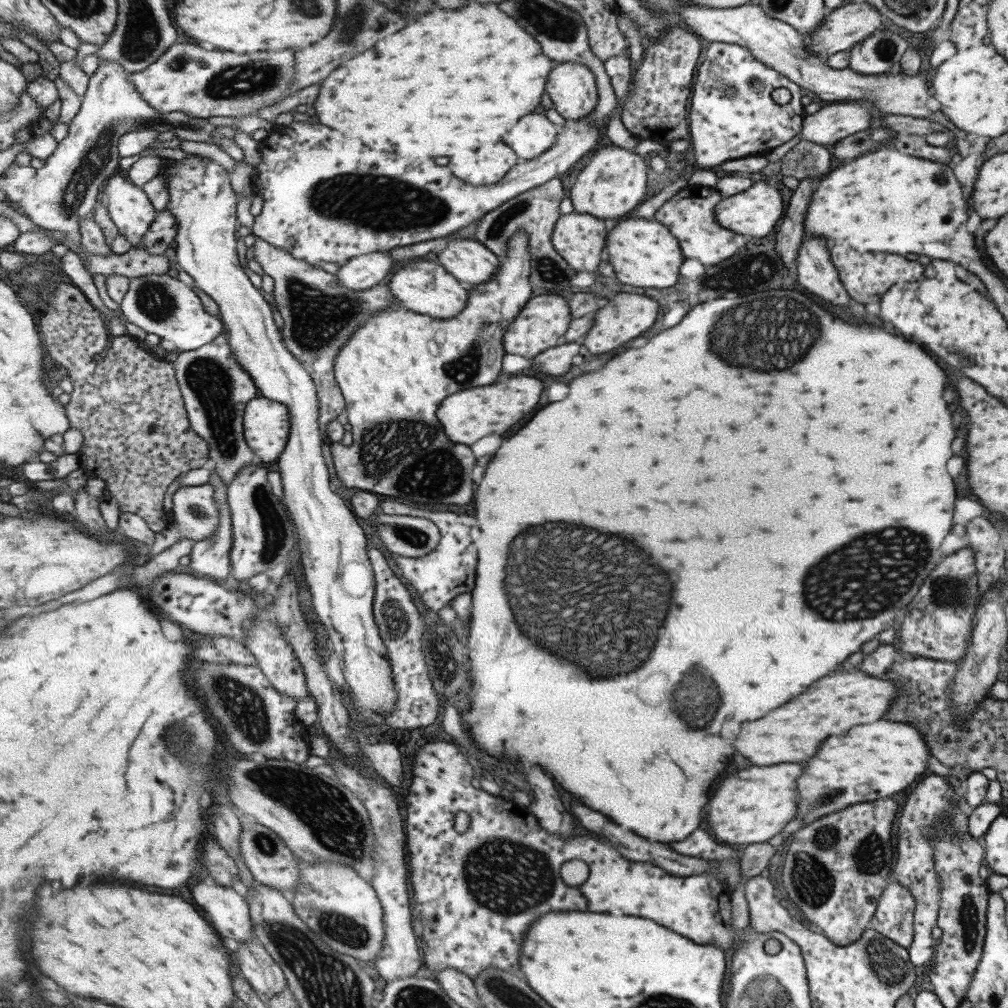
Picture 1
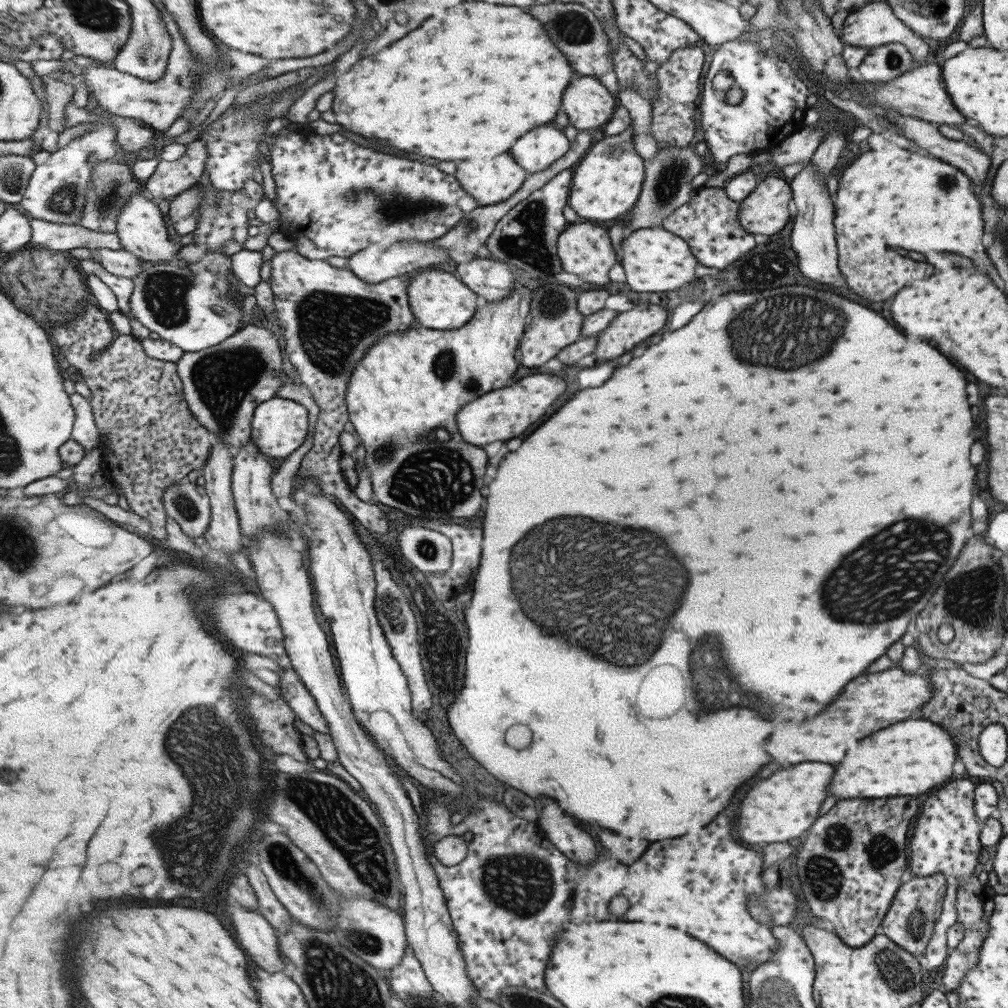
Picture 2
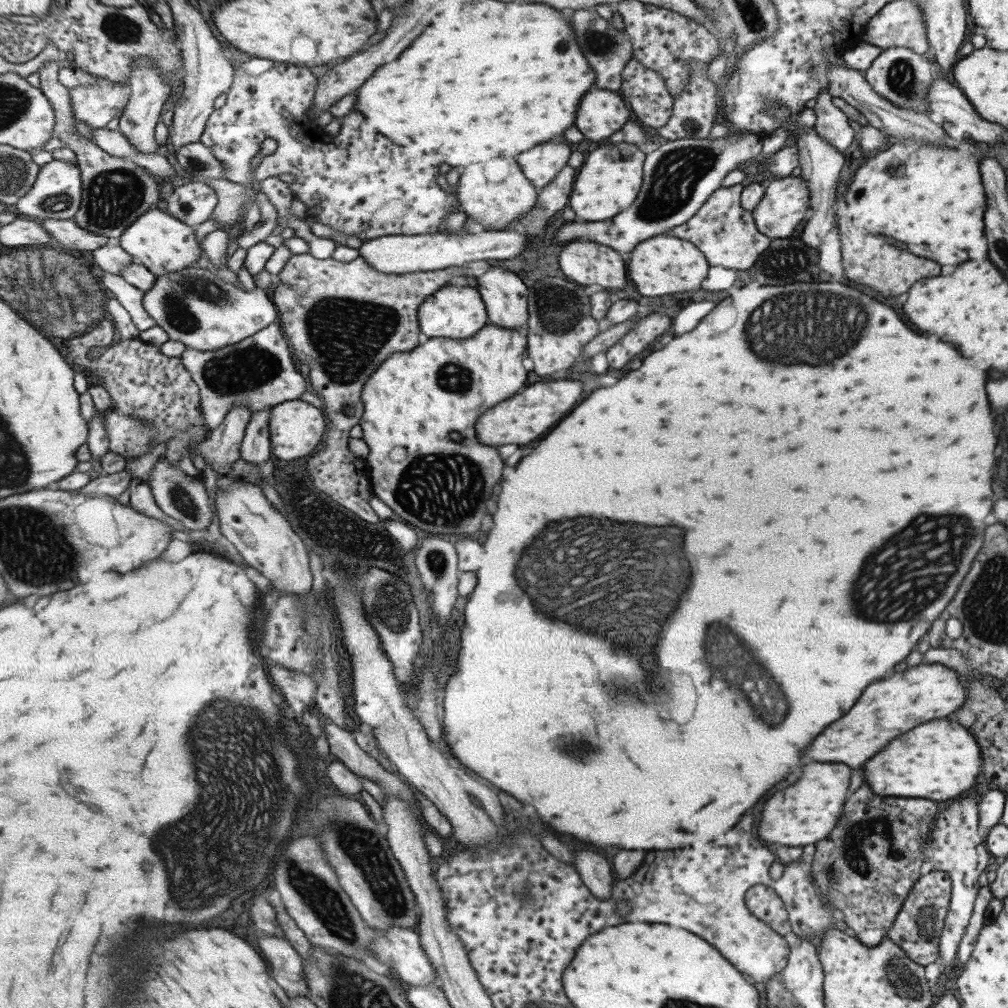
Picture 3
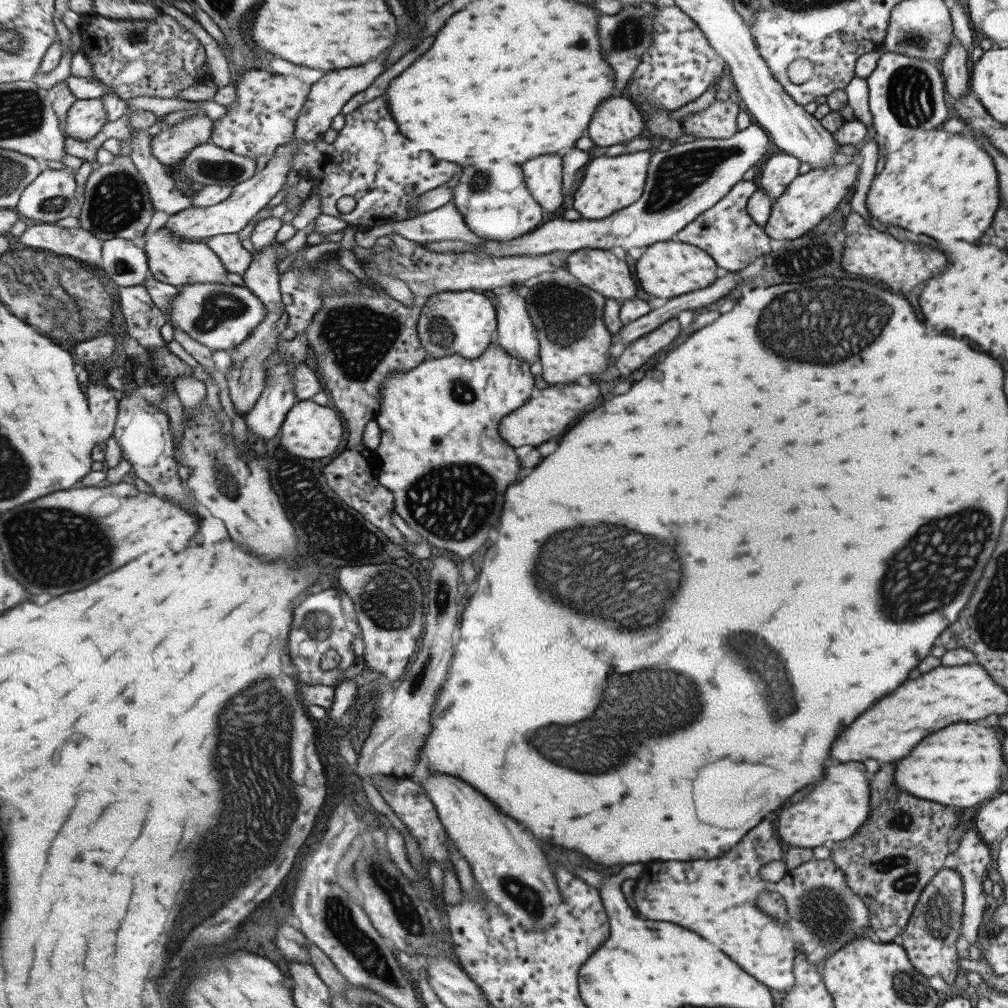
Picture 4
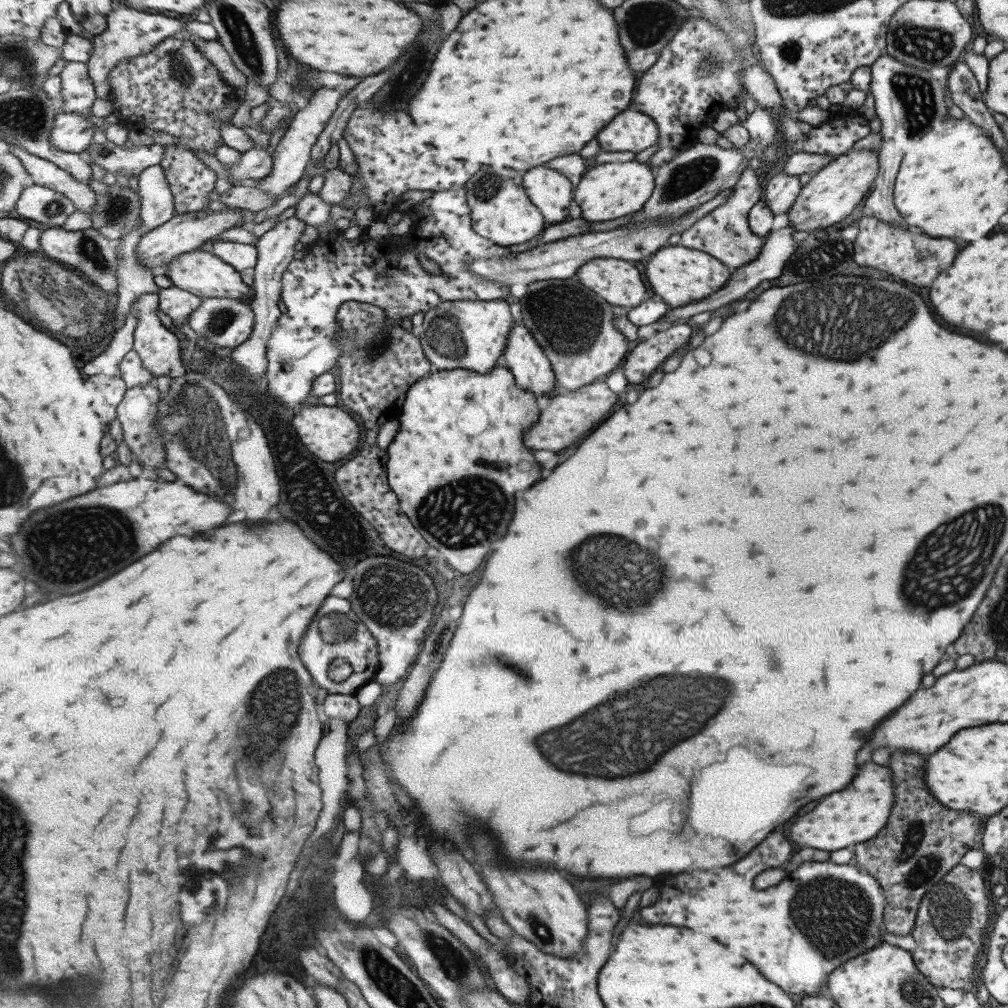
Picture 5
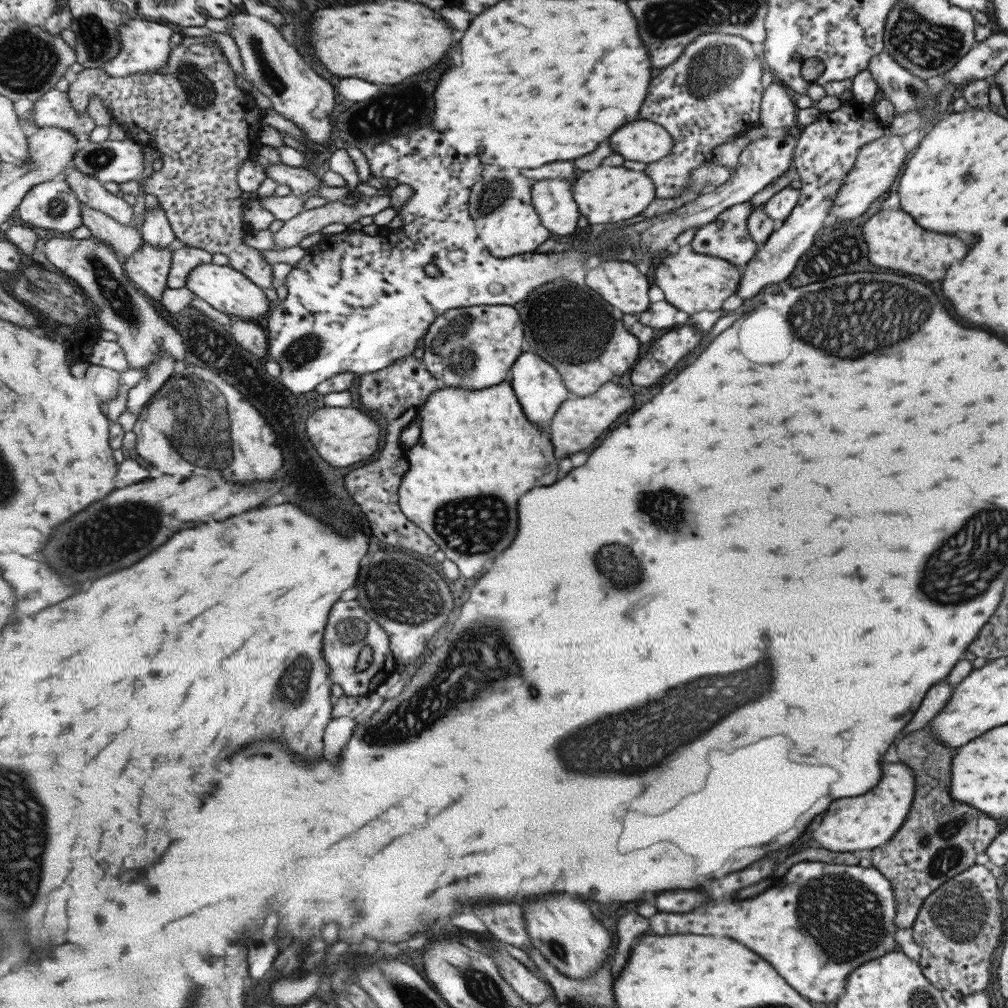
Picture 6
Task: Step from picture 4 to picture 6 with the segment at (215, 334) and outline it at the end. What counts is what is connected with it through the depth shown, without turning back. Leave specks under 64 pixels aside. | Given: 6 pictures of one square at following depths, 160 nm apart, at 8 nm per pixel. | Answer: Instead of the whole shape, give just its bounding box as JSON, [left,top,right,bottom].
[226,315,270,358]

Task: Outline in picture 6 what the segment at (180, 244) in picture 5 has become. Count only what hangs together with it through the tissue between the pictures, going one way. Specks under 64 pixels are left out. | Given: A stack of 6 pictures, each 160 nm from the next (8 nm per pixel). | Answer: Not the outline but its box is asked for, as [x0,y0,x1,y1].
[124,241,180,304]

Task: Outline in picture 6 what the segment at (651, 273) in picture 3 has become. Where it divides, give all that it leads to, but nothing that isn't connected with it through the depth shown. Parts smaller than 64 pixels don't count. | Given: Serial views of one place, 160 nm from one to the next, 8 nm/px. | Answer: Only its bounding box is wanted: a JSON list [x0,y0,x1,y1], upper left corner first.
[653,243,739,314]

